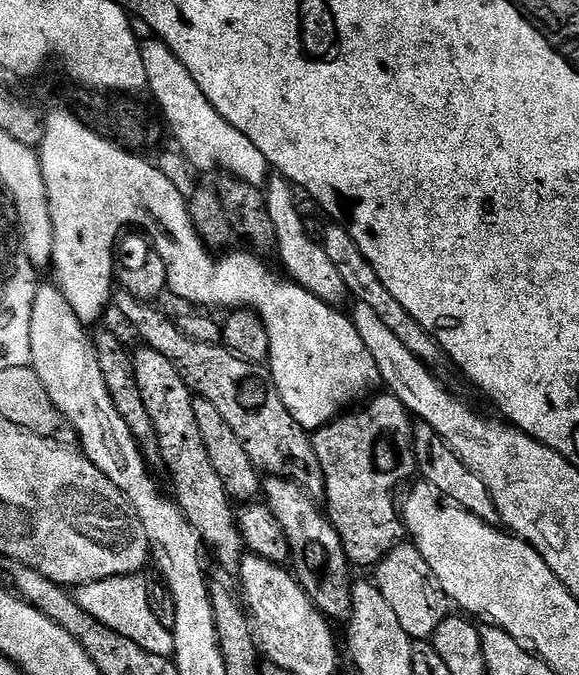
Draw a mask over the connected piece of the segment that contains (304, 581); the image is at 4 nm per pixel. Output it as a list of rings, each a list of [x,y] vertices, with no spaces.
[[[268,478],[262,484],[262,496],[268,509],[278,518],[278,526],[288,539],[290,568],[306,594],[316,603],[316,609],[333,621],[343,621],[352,611],[354,577],[348,573],[350,561],[342,546],[338,530],[315,499],[299,484],[283,478]]]

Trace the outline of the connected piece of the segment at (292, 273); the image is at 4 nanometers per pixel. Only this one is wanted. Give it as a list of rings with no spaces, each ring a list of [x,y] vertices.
[[[272,178],[267,181],[266,199],[270,222],[274,222],[275,251],[280,252],[281,262],[288,267],[287,275],[295,284],[301,284],[322,302],[333,306],[343,305],[344,296],[349,295],[348,287],[342,282],[342,274],[338,274],[334,262],[330,262],[330,254],[326,254],[323,243],[308,233],[308,228],[296,209],[296,200],[292,197],[292,192],[294,193],[293,185],[283,178]]]

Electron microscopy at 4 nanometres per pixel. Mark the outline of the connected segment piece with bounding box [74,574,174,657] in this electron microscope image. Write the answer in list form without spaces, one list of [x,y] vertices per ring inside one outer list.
[[[140,574],[130,576],[111,576],[105,580],[95,580],[89,584],[79,585],[74,595],[78,606],[90,614],[90,618],[98,618],[102,626],[110,626],[122,638],[130,638],[130,642],[138,642],[142,650],[150,654],[171,657],[174,653],[174,638],[171,628],[162,626],[151,608],[150,586]]]

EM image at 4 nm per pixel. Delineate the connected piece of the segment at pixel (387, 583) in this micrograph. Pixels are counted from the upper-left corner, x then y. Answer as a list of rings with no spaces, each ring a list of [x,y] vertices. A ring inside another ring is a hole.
[[[401,542],[386,553],[374,569],[374,583],[382,590],[382,598],[394,610],[398,622],[402,622],[402,630],[412,637],[413,641],[428,640],[442,626],[442,622],[450,614],[448,595],[442,590],[442,582],[430,570],[426,558],[411,542]]]

